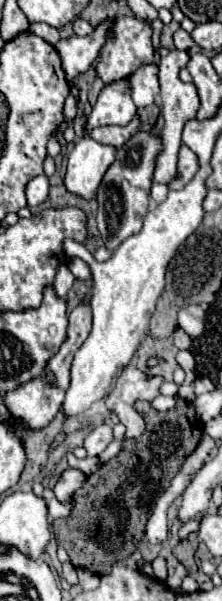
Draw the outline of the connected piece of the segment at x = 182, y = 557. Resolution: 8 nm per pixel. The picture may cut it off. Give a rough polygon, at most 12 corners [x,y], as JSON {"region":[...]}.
{"region":[[196,534],[174,546],[174,556],[188,572],[196,570],[194,552],[198,546]]}

